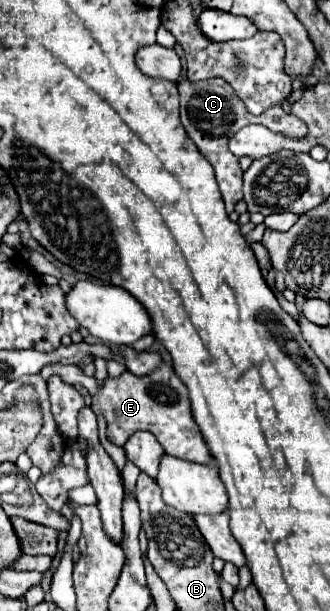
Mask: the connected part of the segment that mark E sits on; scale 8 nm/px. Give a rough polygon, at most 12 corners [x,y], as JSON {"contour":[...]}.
{"contour":[[169,362],[141,378],[85,376],[56,363],[89,390],[107,438],[123,446],[147,430],[171,456],[213,462],[191,416],[187,388]]}

